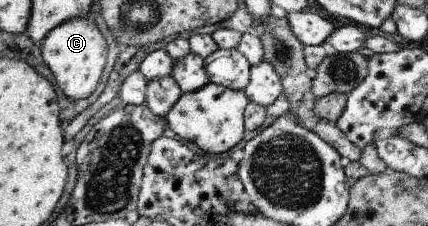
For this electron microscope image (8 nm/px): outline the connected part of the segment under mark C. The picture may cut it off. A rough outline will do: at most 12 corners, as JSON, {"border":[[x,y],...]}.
{"border":[[85,17],[47,32],[39,56],[67,100],[87,98],[106,43]]}

